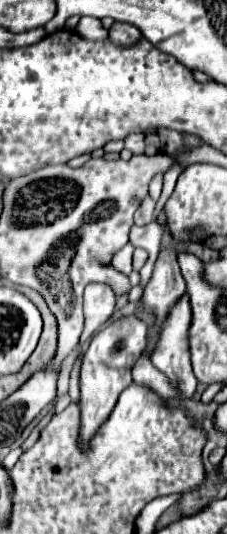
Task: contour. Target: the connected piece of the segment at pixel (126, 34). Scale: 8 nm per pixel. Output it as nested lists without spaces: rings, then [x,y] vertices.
[[[116,21],[108,29],[108,33],[110,33],[110,39],[114,39],[114,43],[118,43],[118,45],[132,45],[134,41],[138,41],[142,37],[140,31],[134,25],[120,23],[120,21]]]

